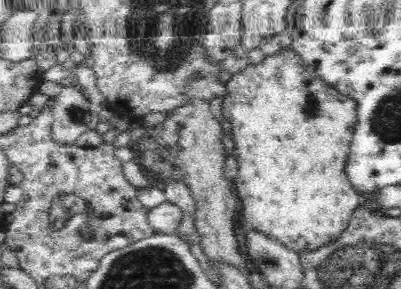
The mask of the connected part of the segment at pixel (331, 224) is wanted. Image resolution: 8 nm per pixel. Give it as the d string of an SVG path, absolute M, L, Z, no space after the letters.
M288 44L288 47L281 48L278 52L273 53L273 55L268 55L258 65L248 63L244 69L237 72L225 85L225 97L222 99L222 115L232 125L233 153L237 163L237 177L232 185L235 187L234 193L242 201L242 222L249 223L256 231L261 231L266 235L271 235L274 239L279 239L288 249L295 252L314 251L322 243L328 243L334 236L340 235L340 231L344 231L349 216L352 215L352 211L362 203L360 195L352 187L352 184L350 184L350 180L348 180L347 173L345 172L347 156L349 155L357 121L357 110L354 99L326 84L314 72L314 69L302 60L302 56L296 53L296 50L290 44Z

